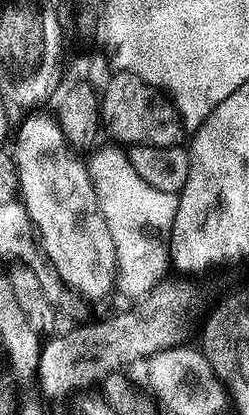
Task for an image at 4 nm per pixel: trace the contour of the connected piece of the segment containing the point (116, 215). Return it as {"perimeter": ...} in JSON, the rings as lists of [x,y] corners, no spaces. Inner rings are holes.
{"perimeter":[[[93,149],[87,155],[86,165],[98,196],[100,211],[110,228],[110,240],[114,240],[116,286],[126,297],[139,300],[158,283],[165,281],[169,273],[172,229],[180,200],[175,194],[150,188],[150,184],[146,184],[146,180],[142,180],[132,166],[108,166],[107,152],[98,149]]]}

